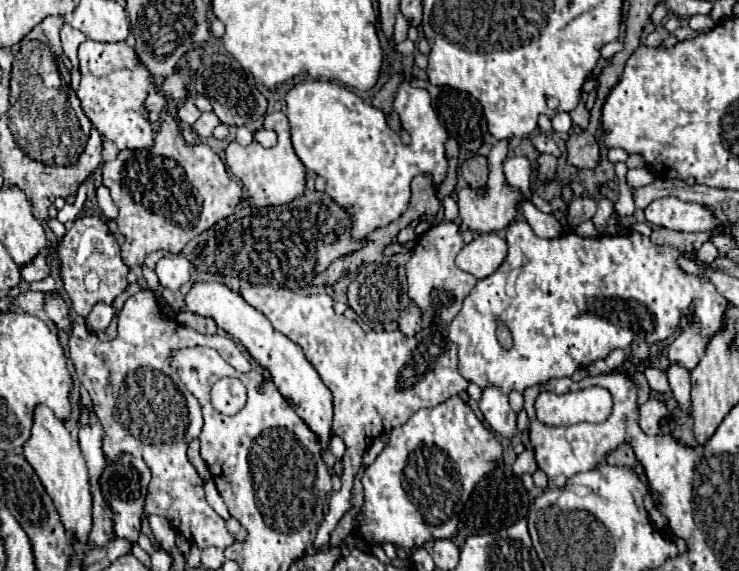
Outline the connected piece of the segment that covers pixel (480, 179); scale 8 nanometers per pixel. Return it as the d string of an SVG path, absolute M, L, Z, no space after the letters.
M473 155L469 161L463 163L461 173L463 173L465 181L467 181L473 189L483 187L483 183L487 183L487 175L489 175L487 159L481 157L481 155Z

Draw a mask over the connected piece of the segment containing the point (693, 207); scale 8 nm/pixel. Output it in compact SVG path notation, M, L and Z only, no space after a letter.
M663 197L645 209L645 219L651 225L675 231L713 231L721 223L711 207L699 203L685 203L677 197Z

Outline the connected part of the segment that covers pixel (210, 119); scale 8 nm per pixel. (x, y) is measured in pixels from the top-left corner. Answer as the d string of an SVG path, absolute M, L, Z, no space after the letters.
M211 111L211 113L203 113L199 119L197 119L197 123L193 125L193 131L197 133L197 135L201 135L201 137L211 137L213 135L213 129L219 125L221 121L219 121L219 117Z

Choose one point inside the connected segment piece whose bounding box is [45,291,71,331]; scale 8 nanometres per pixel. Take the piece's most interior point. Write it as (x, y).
(57, 310)

